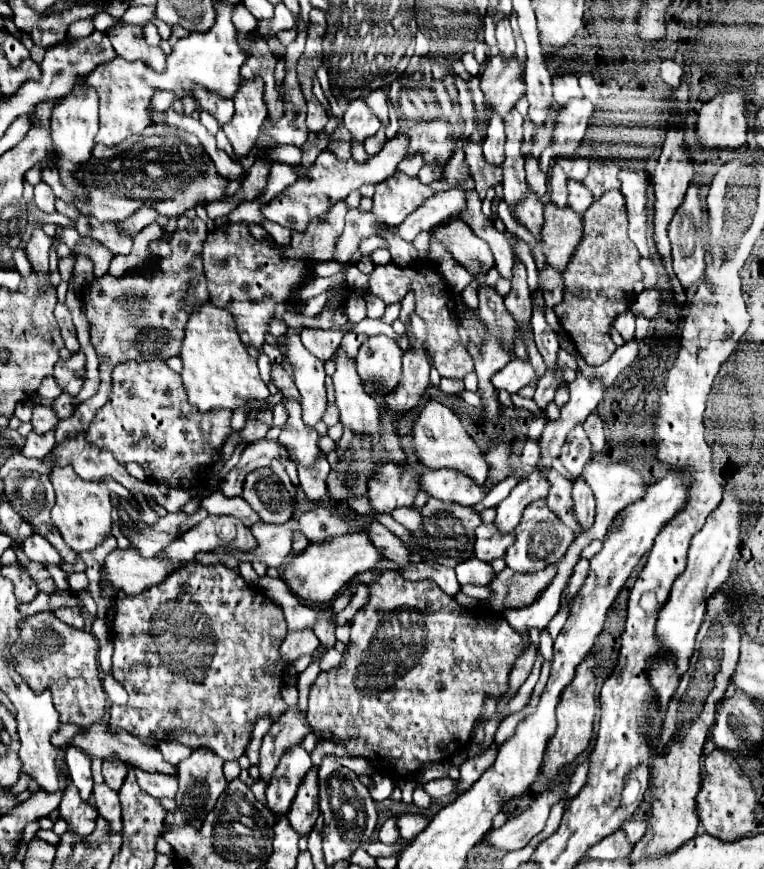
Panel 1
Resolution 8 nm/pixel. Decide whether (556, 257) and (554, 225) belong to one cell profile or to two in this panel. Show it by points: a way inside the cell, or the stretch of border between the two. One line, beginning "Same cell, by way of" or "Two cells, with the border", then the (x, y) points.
Same cell, by way of (555, 241)

